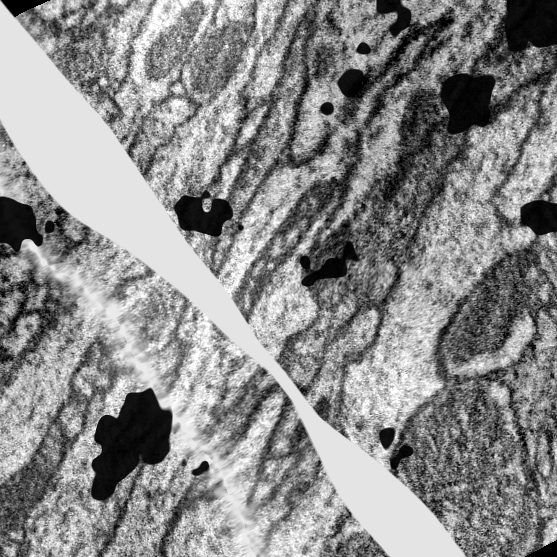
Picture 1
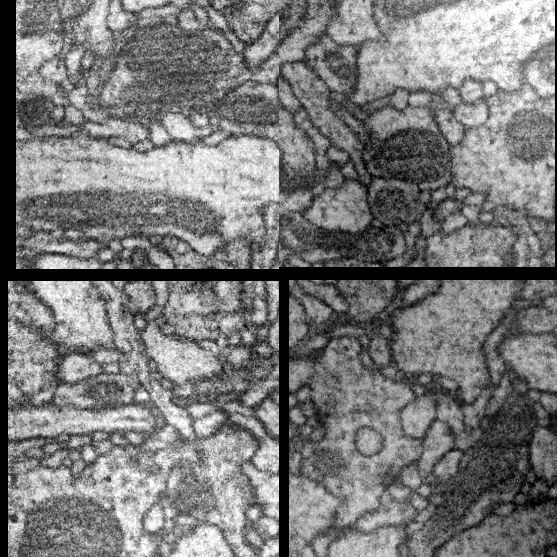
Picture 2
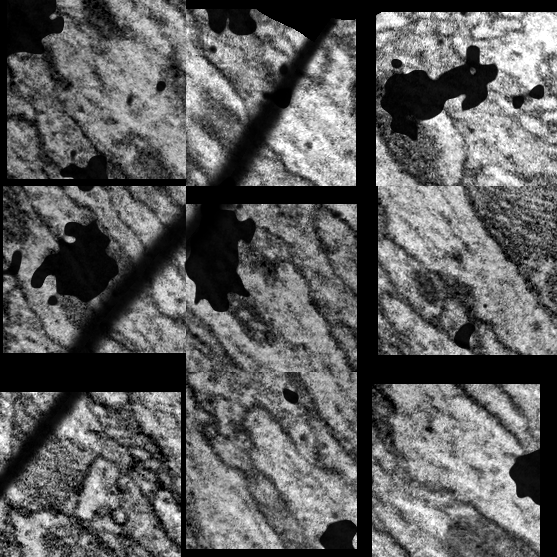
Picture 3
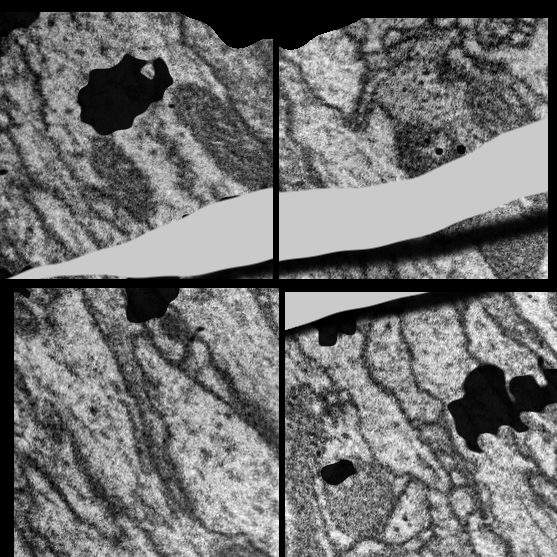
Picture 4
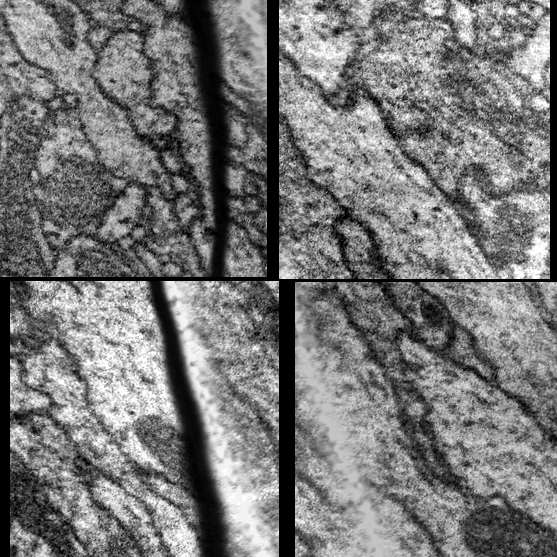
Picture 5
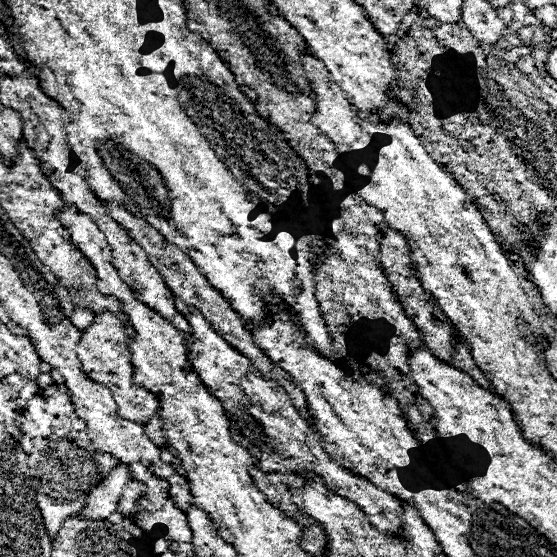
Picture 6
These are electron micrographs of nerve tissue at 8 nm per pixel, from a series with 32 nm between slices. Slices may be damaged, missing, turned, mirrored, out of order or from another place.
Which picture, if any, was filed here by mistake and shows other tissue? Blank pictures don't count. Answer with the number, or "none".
2

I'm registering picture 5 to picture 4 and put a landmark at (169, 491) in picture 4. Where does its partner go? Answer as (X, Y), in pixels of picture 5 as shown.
(422, 457)

